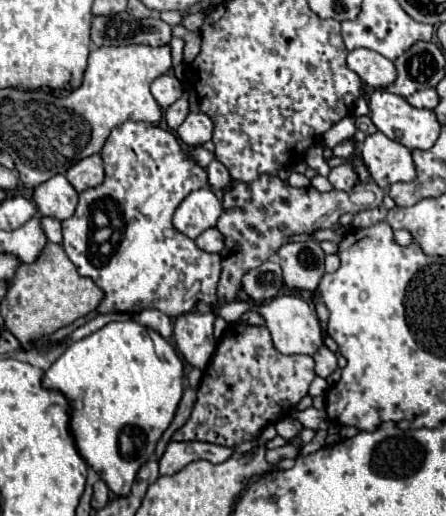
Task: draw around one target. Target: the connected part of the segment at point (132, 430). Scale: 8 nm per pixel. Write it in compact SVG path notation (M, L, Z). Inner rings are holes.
M133 319L113 321L93 335L67 345L45 373L43 387L59 391L69 399L69 431L75 439L79 455L107 483L115 497L127 497L137 471L153 455L157 441L173 421L183 395L183 363L173 345L153 329L147 329Z

